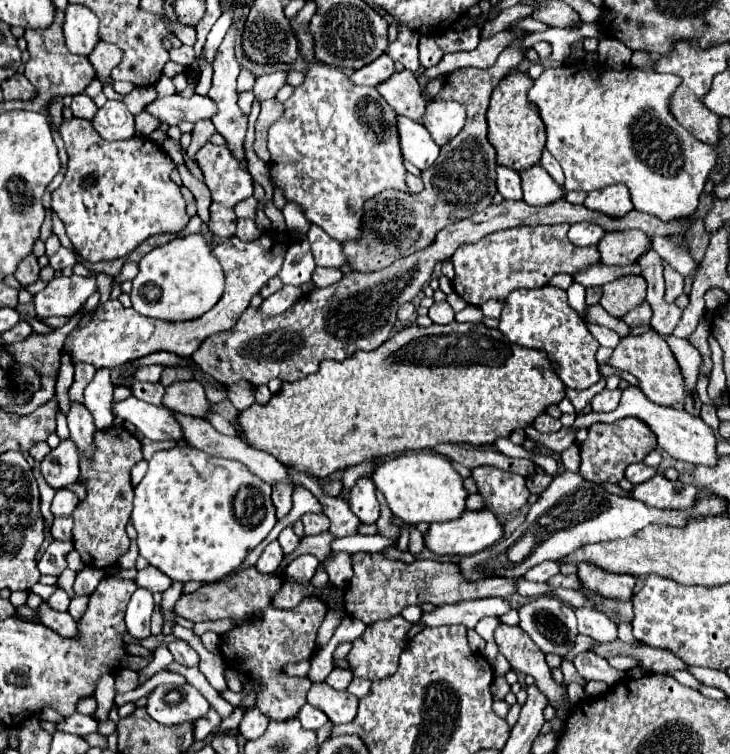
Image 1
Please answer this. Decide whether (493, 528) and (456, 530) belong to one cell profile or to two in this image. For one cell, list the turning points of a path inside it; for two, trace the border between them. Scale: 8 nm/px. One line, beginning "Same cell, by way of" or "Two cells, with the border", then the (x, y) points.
Same cell, by way of (474, 534)

